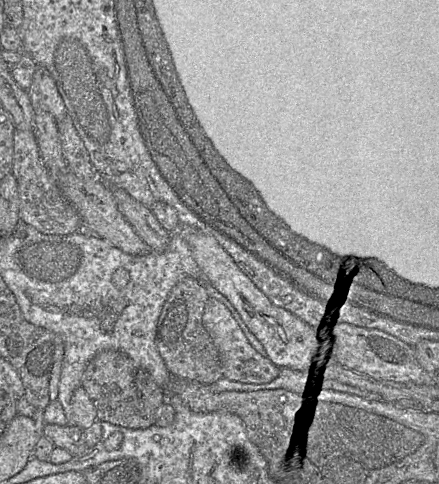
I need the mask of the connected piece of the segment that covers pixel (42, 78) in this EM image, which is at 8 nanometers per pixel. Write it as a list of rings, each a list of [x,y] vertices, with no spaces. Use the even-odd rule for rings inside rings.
[[[36,65],[36,71],[27,92],[35,113],[49,112],[56,121],[68,114],[56,83],[46,68]]]

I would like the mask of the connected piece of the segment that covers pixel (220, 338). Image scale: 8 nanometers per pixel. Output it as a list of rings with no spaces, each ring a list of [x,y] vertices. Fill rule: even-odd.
[[[209,297],[206,303],[203,325],[219,352],[225,378],[244,383],[264,384],[279,376],[281,369],[268,357],[263,357],[254,350],[227,307],[215,298]]]

